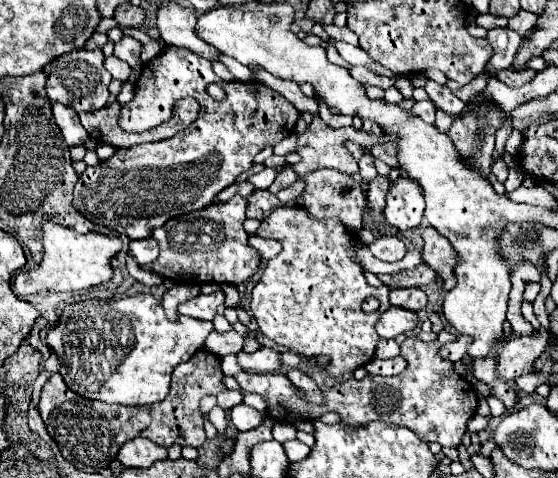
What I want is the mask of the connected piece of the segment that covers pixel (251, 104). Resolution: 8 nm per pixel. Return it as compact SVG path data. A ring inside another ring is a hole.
M172 46L148 62L146 68L150 68L152 74L154 92L196 98L202 106L198 120L168 140L138 144L128 150L118 148L98 166L88 166L78 176L72 202L90 222L126 234L132 240L150 238L152 230L164 226L172 216L206 208L218 192L252 166L254 156L264 146L276 146L282 138L292 134L300 116L284 96L258 80L220 80L206 58L186 48ZM212 82L226 92L222 102L208 96L206 86Z

